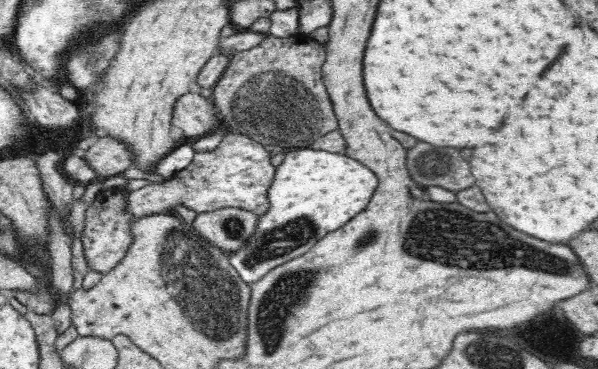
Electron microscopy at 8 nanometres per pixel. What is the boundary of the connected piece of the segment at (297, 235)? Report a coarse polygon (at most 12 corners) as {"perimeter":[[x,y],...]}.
{"perimeter":[[285,152],[268,209],[229,252],[242,282],[305,255],[366,207],[345,154]]}

